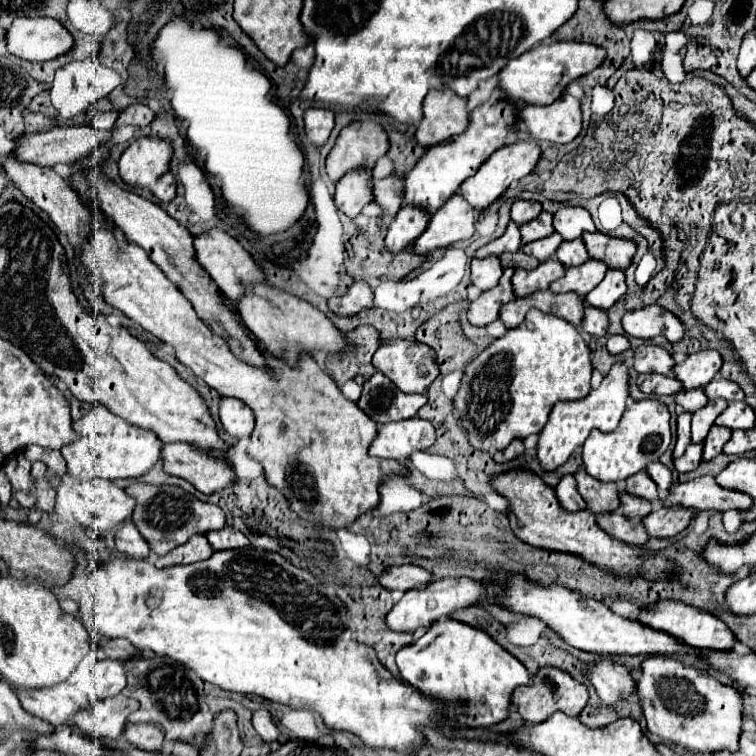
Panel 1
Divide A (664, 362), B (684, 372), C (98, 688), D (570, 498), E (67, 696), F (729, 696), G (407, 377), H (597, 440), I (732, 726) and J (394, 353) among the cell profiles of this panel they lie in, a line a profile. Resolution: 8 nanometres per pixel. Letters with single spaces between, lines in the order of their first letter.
A
B
C
D
E
F I
G J
H

